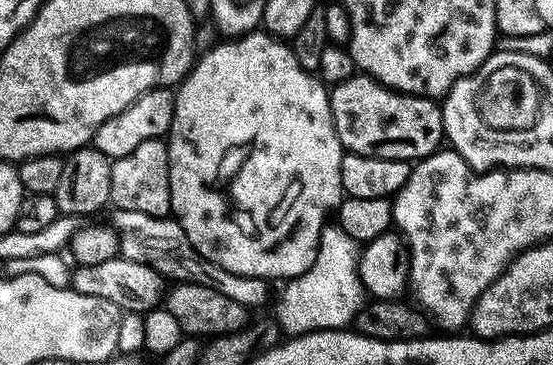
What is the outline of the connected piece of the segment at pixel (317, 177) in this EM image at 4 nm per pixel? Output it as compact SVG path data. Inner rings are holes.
M265 32L239 34L229 40L222 40L206 55L199 57L190 67L190 73L182 79L174 95L174 115L172 128L166 142L168 148L168 184L172 188L172 204L170 212L175 222L184 228L184 236L188 236L188 244L204 260L216 264L233 274L240 276L256 276L273 280L282 278L289 280L308 272L312 268L312 260L316 260L316 252L320 244L320 232L327 225L326 218L335 213L344 195L340 180L340 160L343 156L342 145L336 136L336 128L330 111L330 96L321 78L311 71L300 68L300 60L296 60L293 49L283 39L275 38Z

